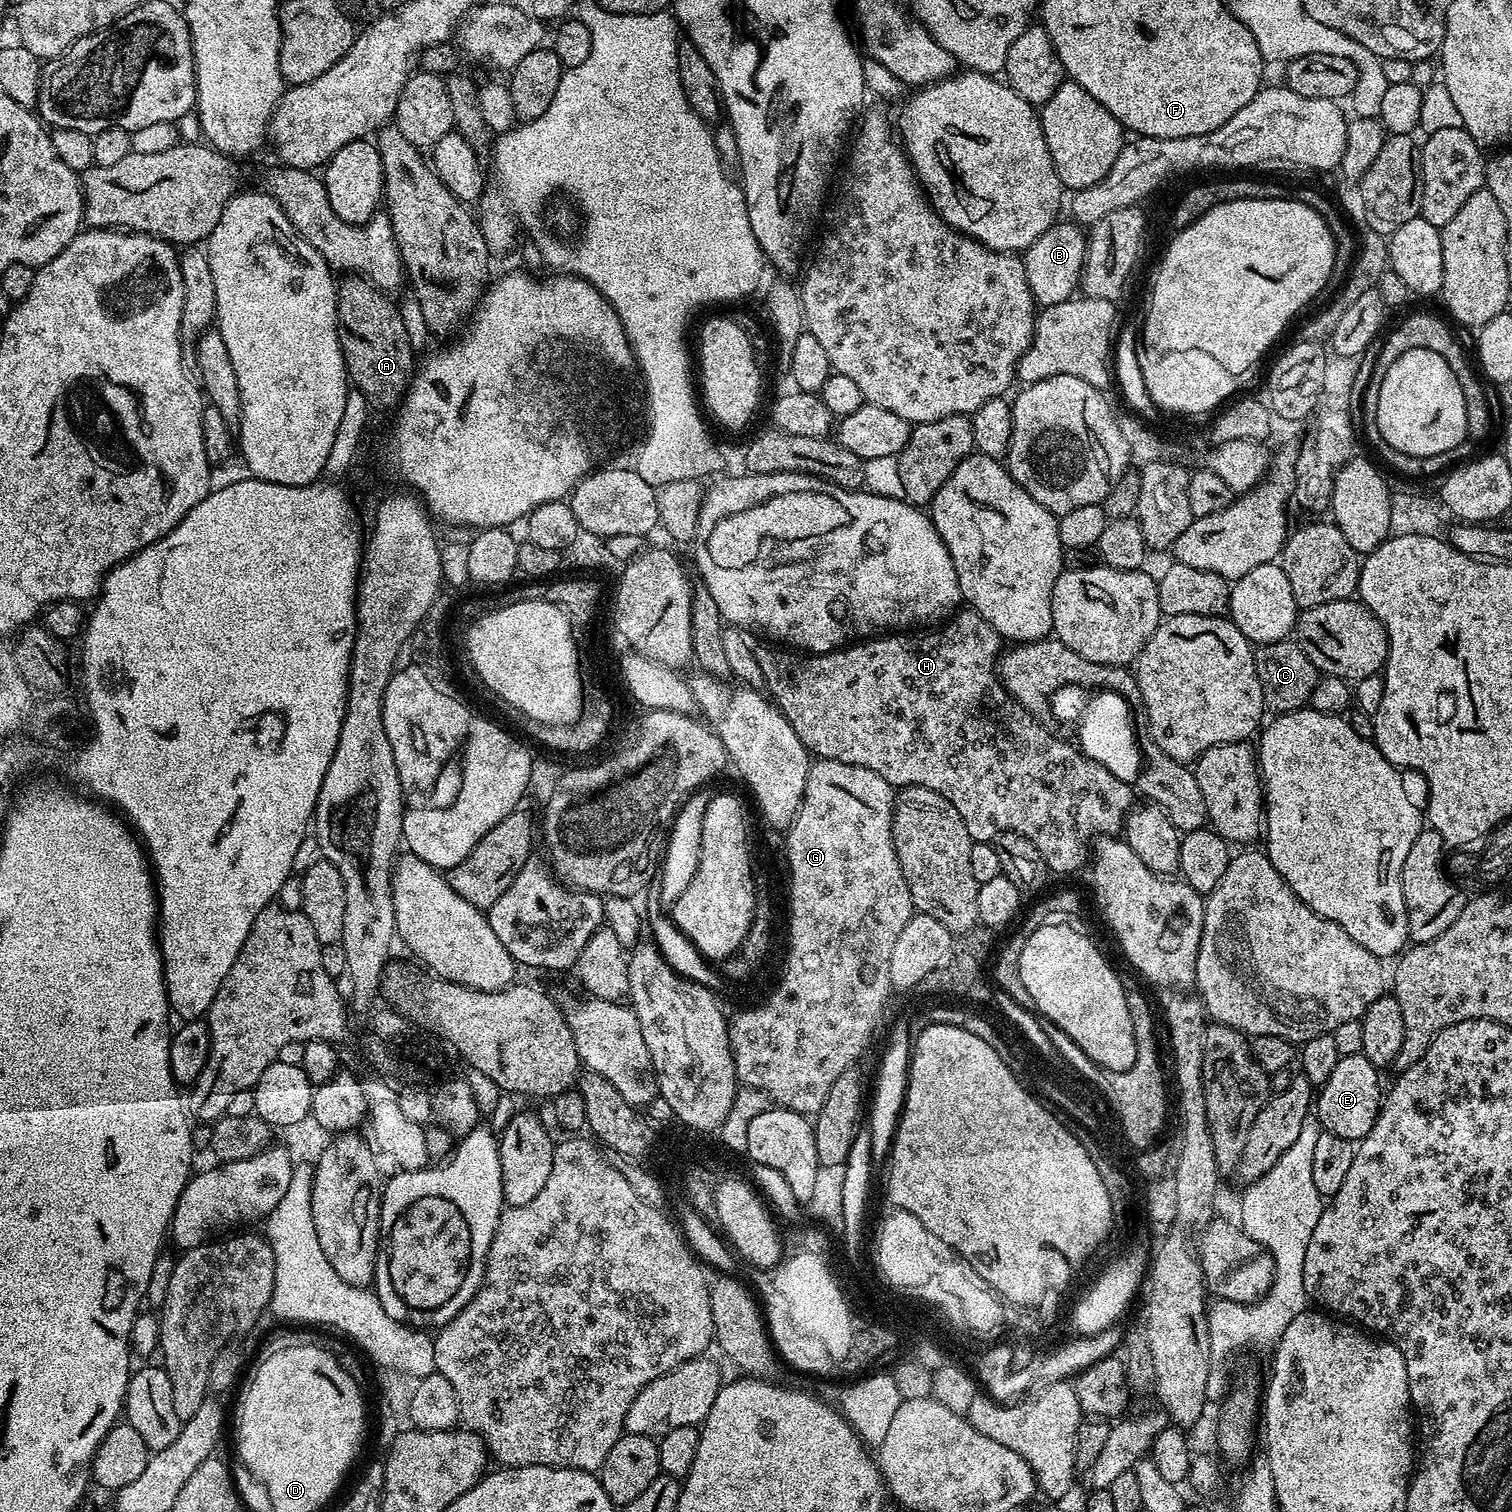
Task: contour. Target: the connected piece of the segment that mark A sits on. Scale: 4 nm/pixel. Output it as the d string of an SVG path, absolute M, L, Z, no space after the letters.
M345 275L338 284L336 314L343 329L340 345L349 381L374 407L392 410L404 399L418 360L412 357L414 350L397 301L387 300L384 296L387 295L363 276Z

